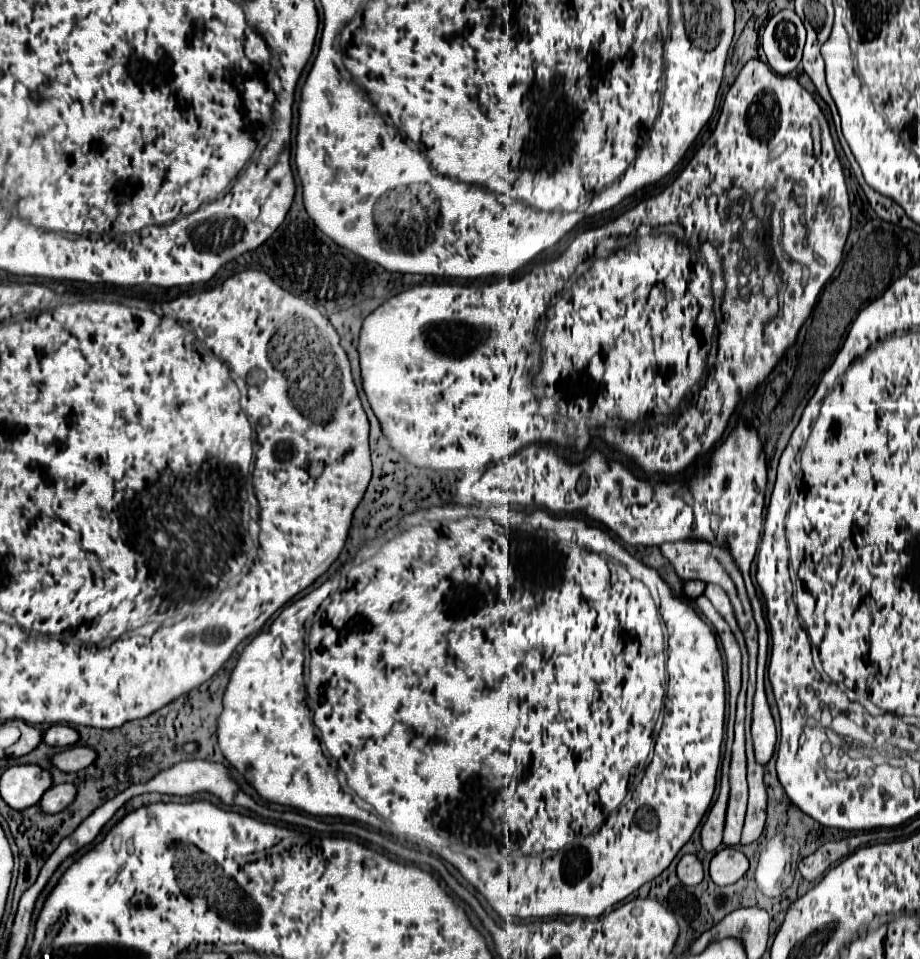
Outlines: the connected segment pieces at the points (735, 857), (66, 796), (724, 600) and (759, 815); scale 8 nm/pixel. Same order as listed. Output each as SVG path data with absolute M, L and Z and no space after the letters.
M721 848L713 860L711 860L711 866L709 866L709 874L711 874L711 880L717 884L717 886L729 886L729 884L735 884L745 872L749 870L749 860L747 856L737 850L737 848Z
M57 784L45 792L39 806L43 808L43 812L55 814L59 810L65 810L73 800L75 800L75 784Z
M709 584L707 590L705 590L705 596L713 602L713 606L719 610L719 614L731 624L731 628L733 628L733 632L735 632L741 648L743 648L743 646L745 646L745 638L743 638L743 632L741 632L741 628L739 628L739 624L737 624L737 618L735 618L735 612L733 612L733 606L731 606L731 600L729 600L727 592L725 592L721 586Z
M747 738L747 780L749 780L749 808L743 826L741 844L751 844L759 840L765 828L767 818L767 790L763 782L765 768L763 764L755 762L755 752L751 746L751 738Z

